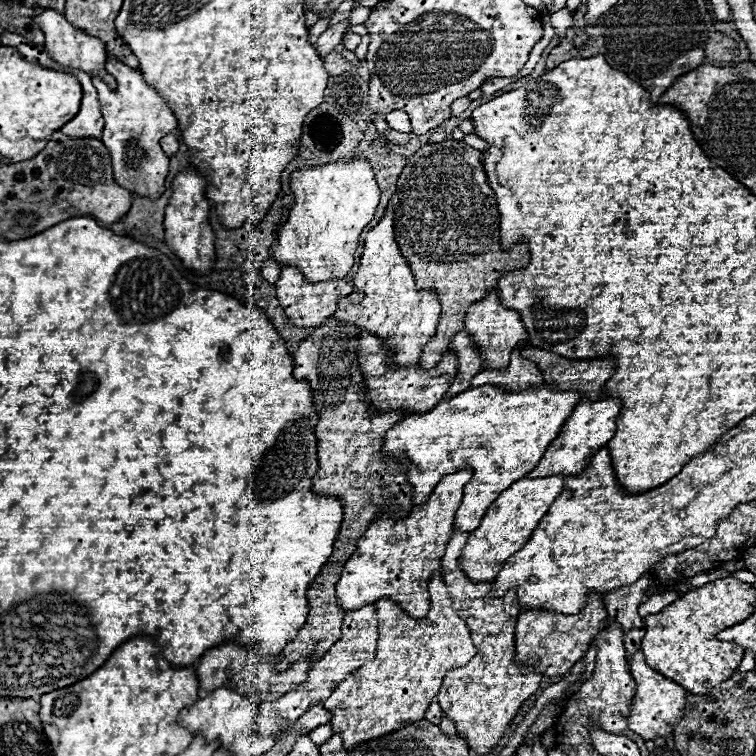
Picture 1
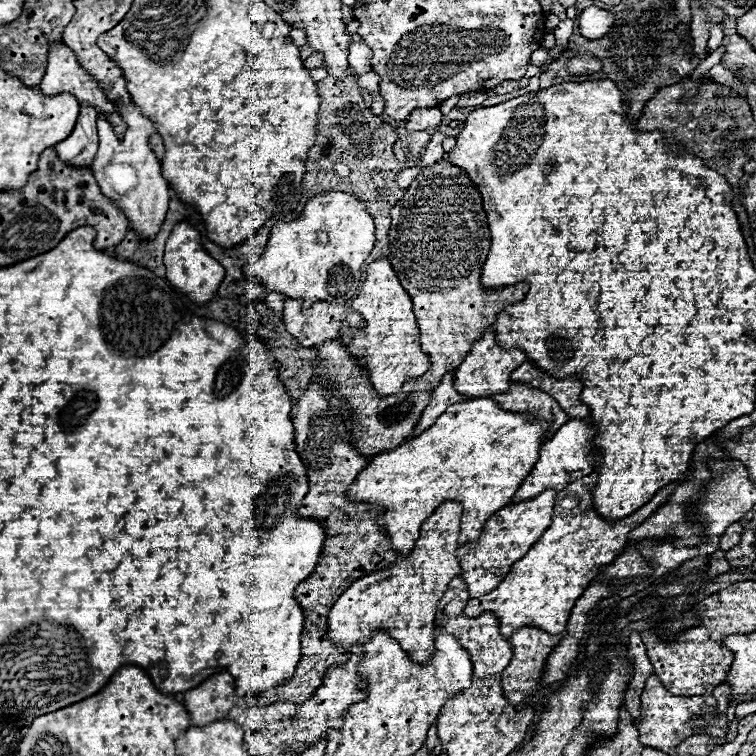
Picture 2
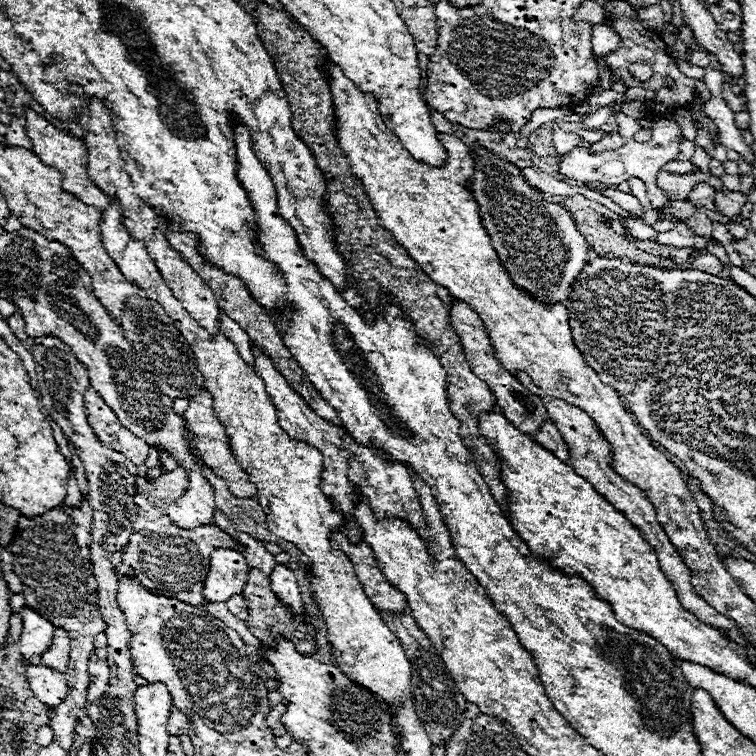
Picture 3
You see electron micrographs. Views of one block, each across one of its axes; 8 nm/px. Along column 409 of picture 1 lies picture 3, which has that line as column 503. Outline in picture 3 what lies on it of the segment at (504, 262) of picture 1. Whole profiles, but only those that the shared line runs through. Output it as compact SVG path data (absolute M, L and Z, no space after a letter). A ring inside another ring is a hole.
M478 146L478 150L472 150L472 158L476 162L474 176L472 176L472 190L474 198L480 204L480 216L490 232L492 246L496 248L498 258L502 260L504 268L510 272L510 278L524 290L528 290L532 296L536 296L542 302L564 302L568 298L570 286L574 278L582 272L586 260L588 260L588 246L584 236L576 230L576 224L566 208L562 208L556 200L544 200L542 192L528 186L528 182L522 178L520 168L506 162L504 158L496 158L484 148Z

